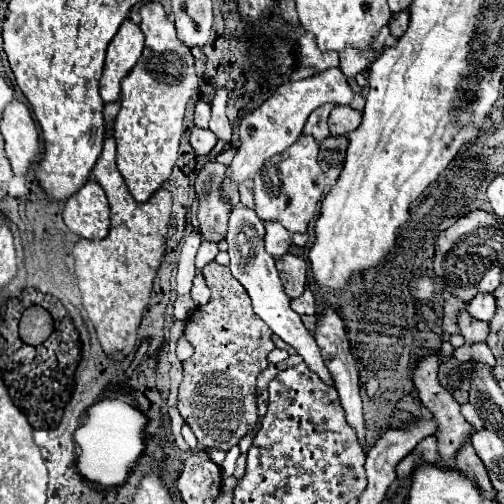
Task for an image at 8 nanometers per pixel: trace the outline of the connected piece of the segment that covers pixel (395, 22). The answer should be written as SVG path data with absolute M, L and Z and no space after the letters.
M402 10L402 12L392 14L392 20L388 22L390 34L392 34L394 38L402 36L402 34L406 32L406 28L408 28L408 22L410 22L410 14L408 14L408 10Z

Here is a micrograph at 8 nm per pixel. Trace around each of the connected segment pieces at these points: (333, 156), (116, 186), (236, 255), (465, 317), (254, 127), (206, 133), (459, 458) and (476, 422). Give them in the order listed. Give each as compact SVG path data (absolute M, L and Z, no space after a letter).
M330 136L320 142L320 168L332 182L338 180L338 176L342 172L346 148L348 148L346 136Z
M106 104L104 106L104 120L108 128L108 138L104 140L102 154L92 170L96 182L104 188L108 202L110 202L110 222L112 228L104 240L78 240L74 246L74 268L78 278L78 288L82 294L82 306L96 328L98 342L108 358L114 362L124 360L134 344L136 344L136 330L140 326L144 308L148 306L152 280L156 270L162 262L166 250L166 234L170 222L170 208L172 196L168 190L156 190L148 202L136 202L116 168L116 146L114 138L110 136L112 122L118 114L120 104Z
M238 204L232 210L226 242L228 242L228 254L230 254L230 272L246 288L248 296L252 298L254 312L268 324L268 328L276 336L280 336L286 344L290 344L302 356L306 366L314 374L318 374L320 380L326 380L326 384L332 384L332 376L322 362L320 348L314 336L304 328L300 316L290 308L290 298L284 294L282 282L278 278L278 270L274 266L274 258L268 256L268 252L264 250L264 222L256 216L254 210L244 208L242 204Z
M462 310L458 314L458 328L460 328L460 336L464 336L466 344L486 342L486 338L488 338L488 324L474 320L466 310Z
M330 68L324 72L318 72L310 78L298 80L298 82L286 82L276 88L274 96L268 98L258 110L244 116L238 128L240 134L240 148L228 168L230 178L236 184L242 184L248 178L254 178L254 174L262 168L262 164L272 158L274 154L284 152L294 140L300 138L302 128L308 120L308 116L322 104L334 102L340 106L348 106L354 98L354 92L350 84L346 82L344 74L338 68Z
M192 128L192 132L190 132L190 144L192 144L194 152L200 154L200 156L210 154L212 148L216 146L216 142L218 142L218 138L216 138L216 134L210 132L210 130Z
M466 438L466 444L462 444L462 448L456 452L456 468L462 470L464 474L476 478L478 482L478 488L482 490L484 496L488 498L494 498L496 496L496 490L492 488L490 480L488 480L488 474L486 474L486 468L482 464L482 460L476 456L470 440Z
M462 404L462 416L474 426L474 430L482 430L484 428L484 424L482 424L482 420L478 418L478 412L474 410L474 406L472 404Z

